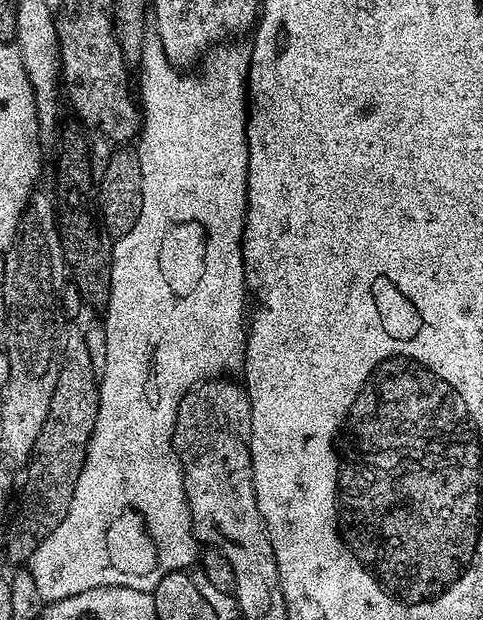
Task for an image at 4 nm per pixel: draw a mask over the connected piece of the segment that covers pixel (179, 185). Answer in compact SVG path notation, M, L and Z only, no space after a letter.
M156 35L146 36L143 43L143 51L141 52L141 64L139 72L141 72L141 97L139 93L139 109L143 114L143 124L139 134L139 140L135 145L135 152L139 159L139 167L143 175L143 207L139 211L139 219L135 219L135 227L131 227L131 231L127 231L127 235L116 238L113 243L113 266L111 267L111 287L109 288L109 304L104 306L103 313L105 313L105 322L103 328L105 330L105 338L107 339L107 355L105 356L105 364L99 373L99 411L95 415L95 427L93 434L89 440L89 446L85 452L85 462L79 471L79 483L75 483L75 495L71 495L71 507L67 507L67 515L63 515L63 523L59 523L59 527L55 527L55 531L51 531L51 535L47 535L47 539L43 539L43 543L39 543L39 547L34 553L29 556L27 568L29 574L35 579L35 587L39 587L39 595L42 602L48 603L51 601L58 601L59 599L67 599L71 595L79 595L79 591L91 591L95 587L131 587L135 591L143 591L144 593L152 593L153 588L159 583L159 579L163 579L163 575L171 575L172 573L180 573L188 570L189 564L196 562L199 557L199 542L196 535L193 534L193 520L189 514L189 504L185 498L185 474L181 471L181 464L177 458L176 453L173 451L173 428L175 427L175 419L179 411L179 403L187 396L188 393L200 385L202 381L211 381L220 378L223 374L237 375L244 370L245 367L245 334L247 332L247 309L245 313L245 297L247 301L247 290L245 287L245 264L243 263L243 251L241 250L241 240L243 239L243 231L245 230L245 212L247 211L247 163L249 162L249 148L247 147L247 135L245 128L249 122L249 109L247 108L247 78L249 76L249 58L244 52L240 53L237 49L232 49L232 44L221 43L216 47L210 49L205 53L203 60L200 62L201 74L198 75L197 81L192 81L189 77L184 77L180 68L174 67L163 51L161 46L161 38Z

